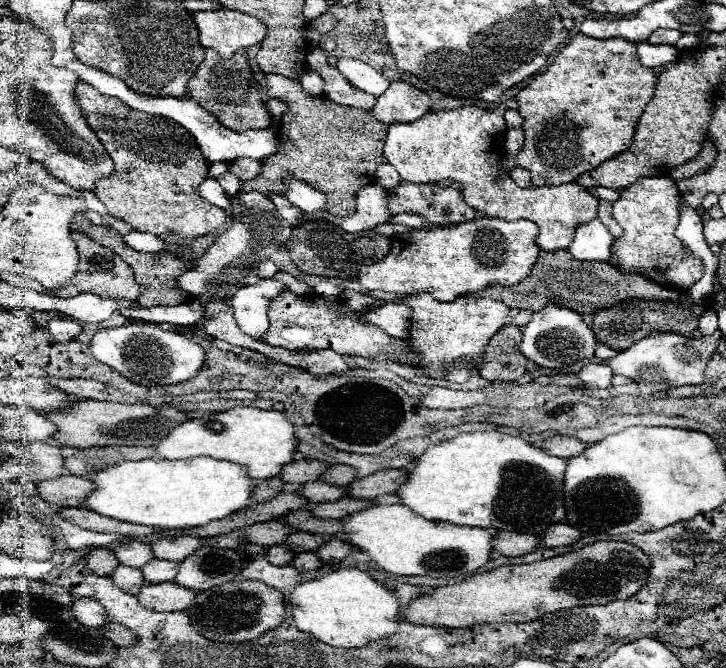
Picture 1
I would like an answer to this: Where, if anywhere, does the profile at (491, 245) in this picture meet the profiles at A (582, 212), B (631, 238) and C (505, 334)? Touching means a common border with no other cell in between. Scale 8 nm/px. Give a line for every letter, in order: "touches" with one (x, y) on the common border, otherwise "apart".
A: touches (519, 219)
B: apart
C: apart

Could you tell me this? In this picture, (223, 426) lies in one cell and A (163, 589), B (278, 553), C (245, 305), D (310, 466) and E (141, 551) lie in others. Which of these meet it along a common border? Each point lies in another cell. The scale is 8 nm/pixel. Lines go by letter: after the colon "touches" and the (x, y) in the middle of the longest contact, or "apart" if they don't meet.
A: apart
B: apart
C: apart
D: touches (285, 464)
E: apart

